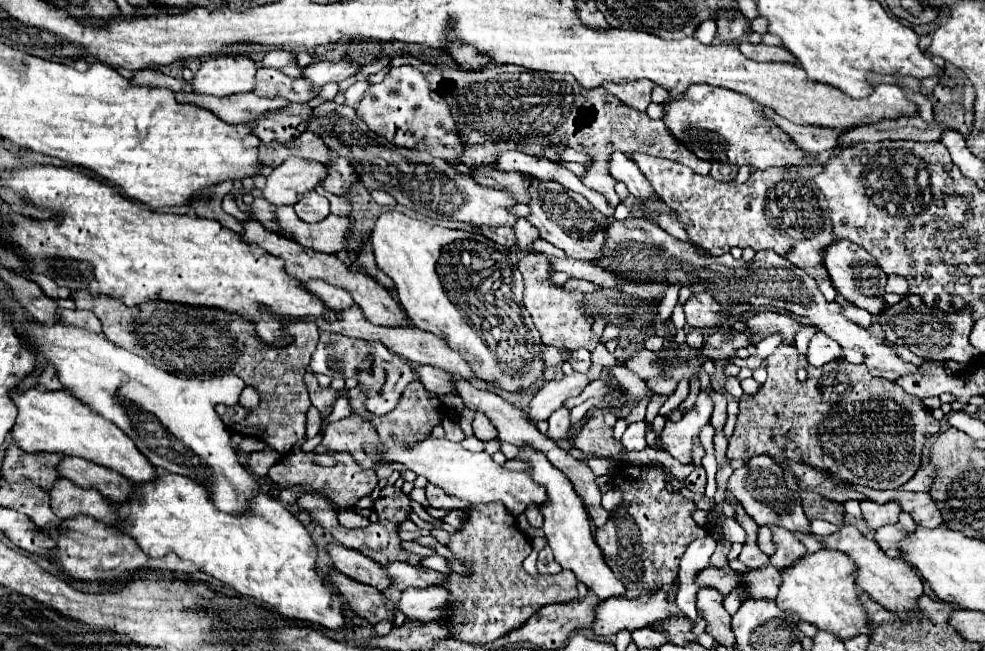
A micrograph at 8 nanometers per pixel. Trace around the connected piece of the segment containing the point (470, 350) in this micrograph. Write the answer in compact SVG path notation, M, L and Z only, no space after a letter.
M386 211L378 217L374 229L372 229L372 235L370 235L370 241L372 241L372 247L374 247L374 255L376 255L376 265L380 271L384 271L396 285L396 291L398 291L398 299L410 319L412 325L424 329L424 331L430 331L434 335L438 335L440 339L446 339L448 343L452 343L452 347L460 349L466 353L466 359L476 359L480 363L474 363L476 367L476 377L478 379L484 379L488 383L494 383L496 387L504 389L504 391L522 391L526 387L532 387L536 381L542 381L542 371L544 371L544 365L542 365L542 359L540 359L540 333L536 331L528 311L524 309L522 305L522 275L518 271L518 257L512 249L506 249L506 247L496 247L496 243L492 243L492 239L486 239L482 233L468 233L468 231L454 231L454 229L446 229L446 227L438 227L438 225L428 225L424 221L418 221L418 219L412 219L412 217L406 217L404 213L398 213L398 211Z

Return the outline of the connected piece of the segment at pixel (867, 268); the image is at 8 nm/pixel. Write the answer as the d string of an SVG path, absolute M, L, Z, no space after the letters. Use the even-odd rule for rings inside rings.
M840 239L830 243L824 249L824 267L828 269L828 275L836 287L836 291L846 297L856 307L862 307L870 311L872 315L876 311L884 309L884 285L886 285L886 273L880 271L878 265L870 265L866 259L866 251L862 251L856 243L850 243L848 239Z

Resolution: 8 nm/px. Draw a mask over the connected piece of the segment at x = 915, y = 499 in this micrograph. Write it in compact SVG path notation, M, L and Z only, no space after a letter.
M856 487L858 493L866 495L870 501L874 503L888 503L894 501L902 507L902 511L910 513L912 519L916 521L916 525L920 527L928 527L934 529L940 525L940 509L936 507L934 499L928 493L914 493L914 491L896 491L896 489L886 489L886 491L878 491L878 489L870 489L870 487Z

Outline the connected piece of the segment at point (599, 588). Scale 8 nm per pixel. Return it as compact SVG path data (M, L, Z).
M520 447L518 449L518 459L524 457L526 463L530 465L528 473L530 477L546 487L548 499L546 503L540 505L540 513L544 515L544 535L548 539L548 545L554 551L554 559L562 565L562 569L570 569L574 571L574 575L578 577L578 581L582 581L586 587L590 587L602 601L610 599L610 597L620 597L624 593L622 583L614 577L614 573L610 571L610 567L604 563L600 549L596 547L596 541L590 533L590 521L588 521L588 513L586 507L582 503L582 499L576 495L572 483L568 477L564 477L556 467L552 467L552 463L544 457L542 451L536 451L534 447Z

